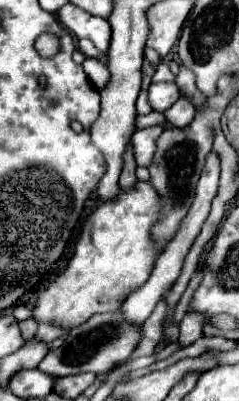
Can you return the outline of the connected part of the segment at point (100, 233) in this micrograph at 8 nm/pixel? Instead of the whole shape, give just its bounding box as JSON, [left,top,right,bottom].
[33,182,159,330]

